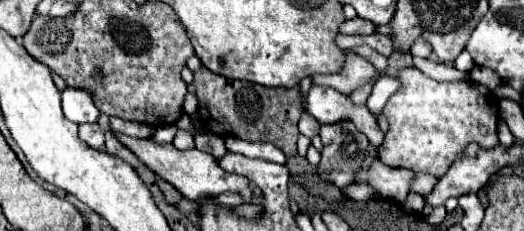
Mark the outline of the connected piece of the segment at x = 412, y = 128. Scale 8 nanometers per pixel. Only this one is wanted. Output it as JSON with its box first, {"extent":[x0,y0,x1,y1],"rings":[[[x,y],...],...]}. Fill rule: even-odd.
{"extent":[378,67,498,175],"rings":[[[416,67],[402,69],[398,79],[402,81],[402,87],[384,107],[389,129],[384,143],[378,147],[378,159],[384,165],[412,169],[416,173],[440,169],[444,175],[466,143],[476,141],[486,149],[498,143],[498,99],[484,85],[466,79],[440,83],[426,77]]]}

